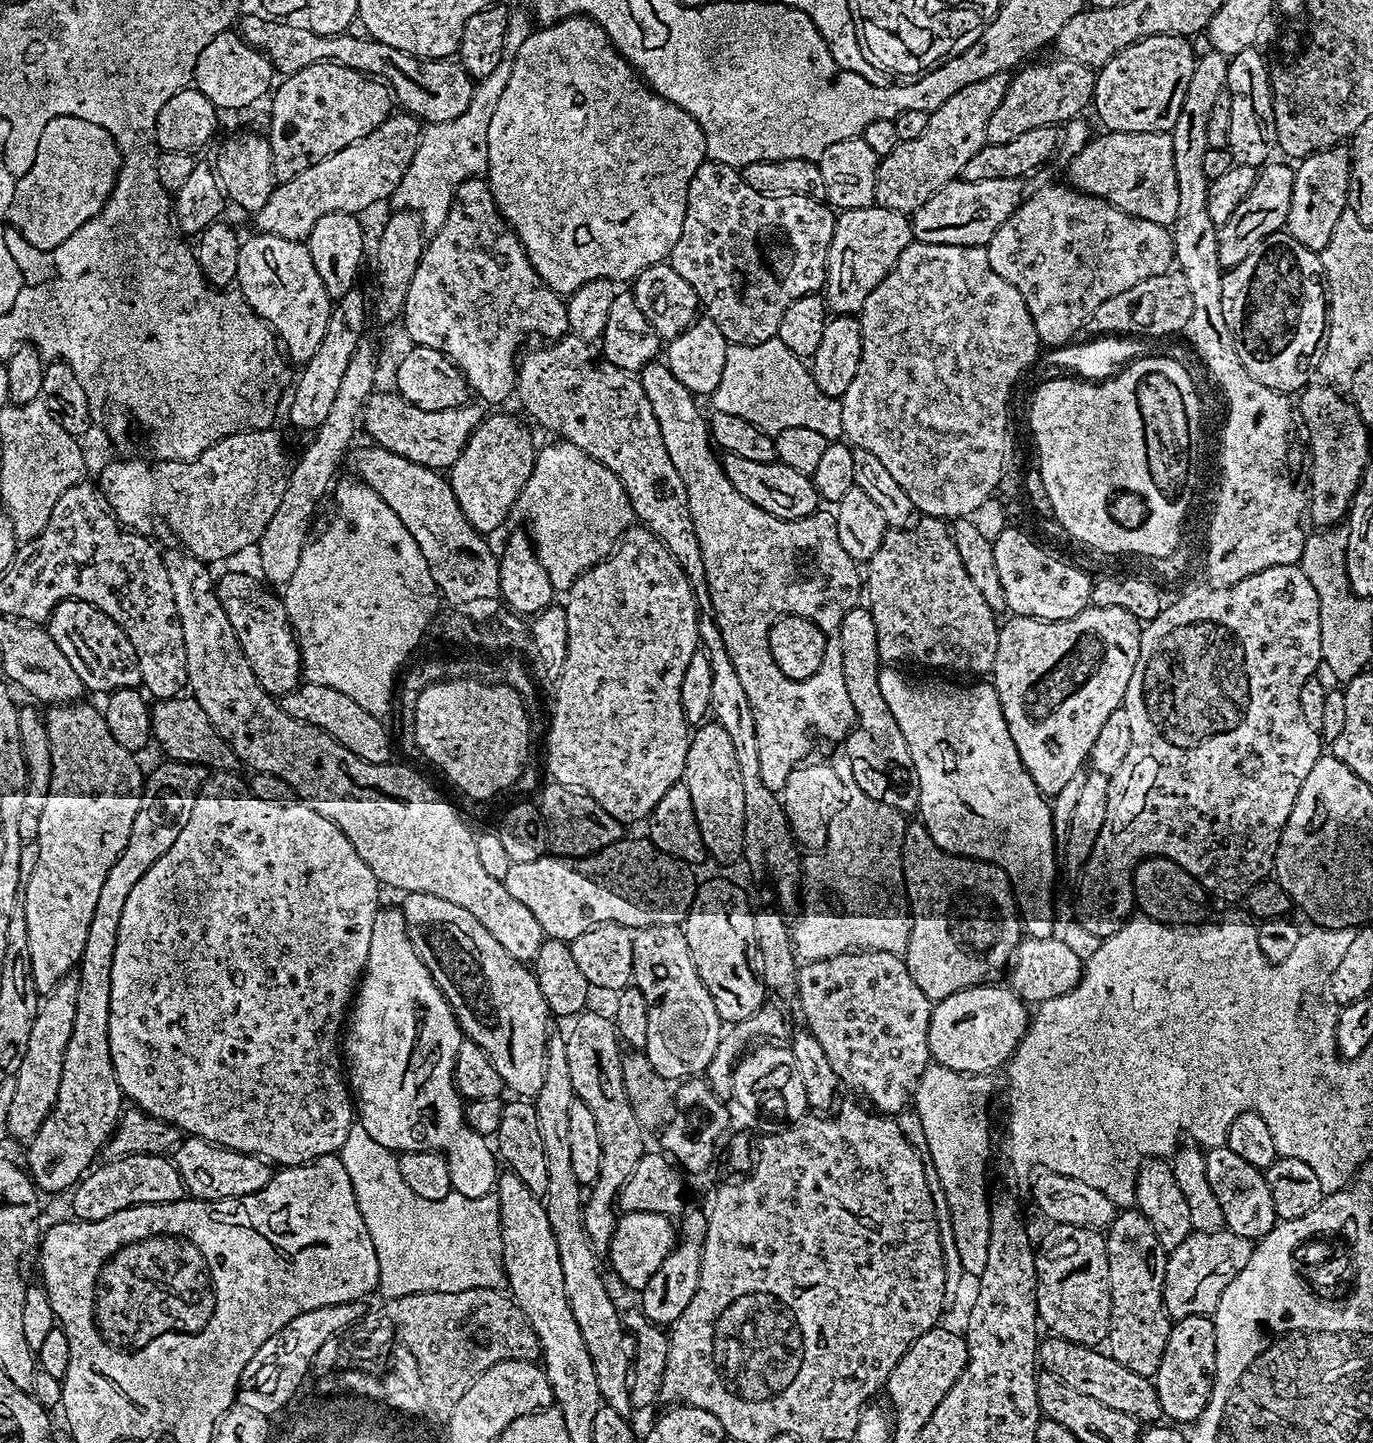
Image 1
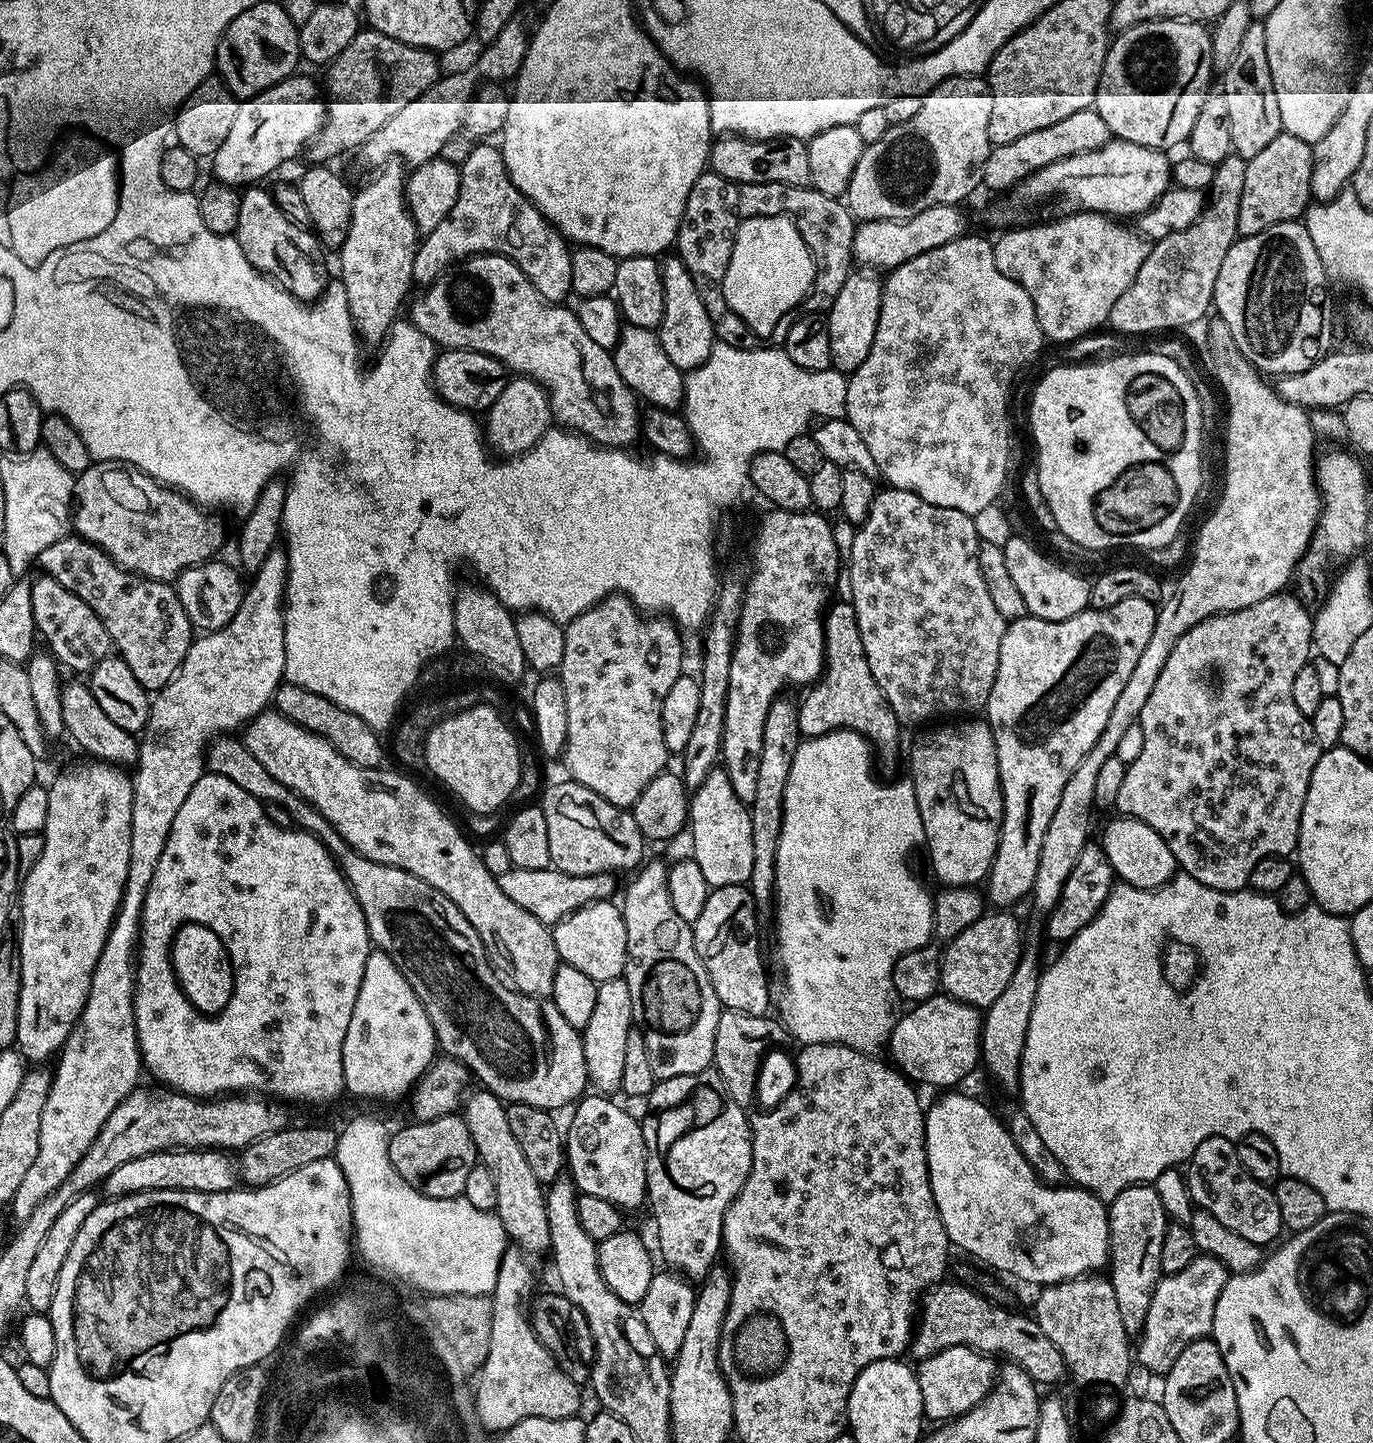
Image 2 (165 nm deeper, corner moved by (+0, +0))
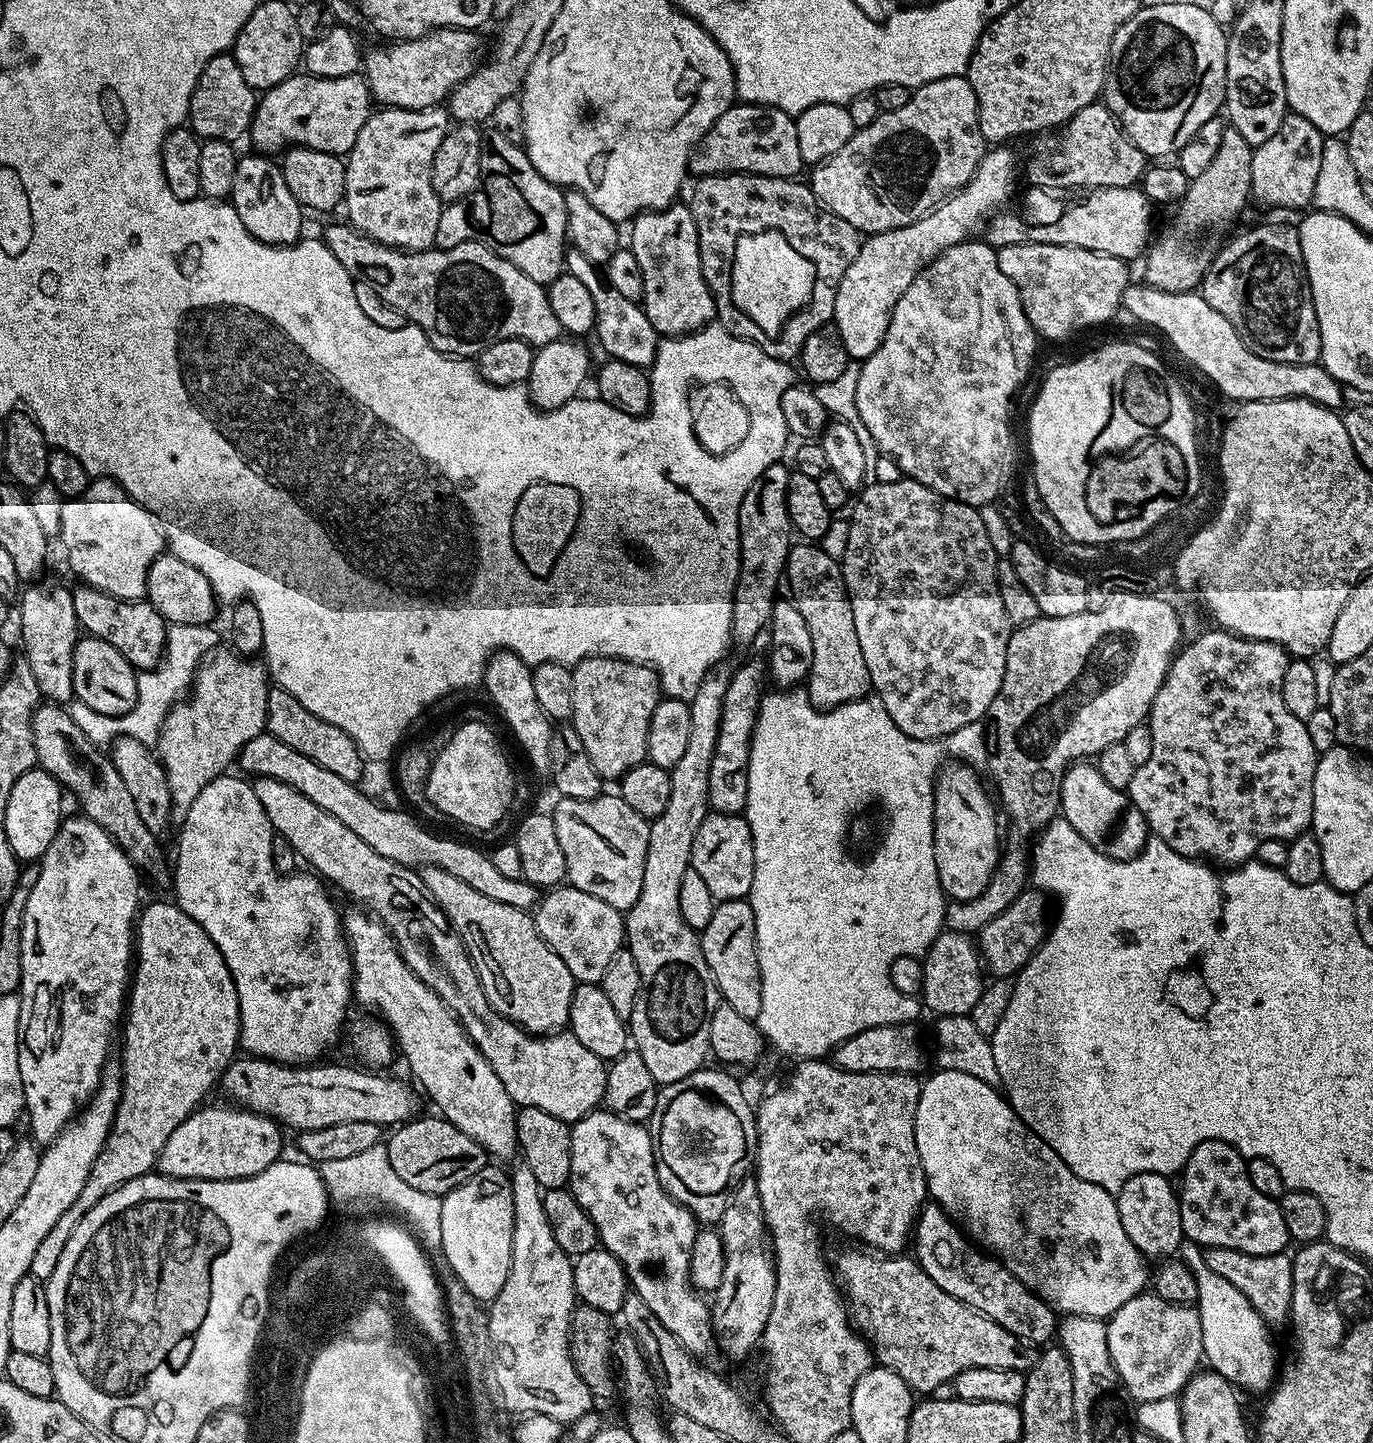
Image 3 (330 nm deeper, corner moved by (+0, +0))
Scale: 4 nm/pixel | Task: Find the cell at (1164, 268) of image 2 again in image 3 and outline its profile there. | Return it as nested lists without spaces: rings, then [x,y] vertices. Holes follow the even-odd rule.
[[[1225,127],[1218,154],[1210,161],[1209,168],[1198,174],[1198,178],[1188,181],[1186,198],[1175,209],[1176,221],[1172,229],[1160,241],[1157,239],[1146,253],[1143,279],[1147,287],[1167,292],[1190,292],[1203,285],[1204,276],[1218,248],[1217,245],[1202,244],[1199,239],[1211,232],[1226,231],[1239,218],[1240,211],[1250,204],[1252,149],[1253,145],[1248,144],[1238,130]]]

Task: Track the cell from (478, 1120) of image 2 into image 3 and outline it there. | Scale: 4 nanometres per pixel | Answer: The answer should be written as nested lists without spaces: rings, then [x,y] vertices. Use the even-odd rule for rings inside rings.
[[[363,910],[352,911],[356,912],[343,913],[342,923],[352,953],[355,999],[361,1000],[364,1004],[373,1004],[380,1011],[379,1019],[388,1025],[388,1030],[398,1045],[399,1055],[400,1052],[404,1055],[404,1060],[412,1071],[411,1079],[419,1085],[427,1099],[429,1096],[440,1107],[437,1108],[439,1115],[454,1126],[458,1126],[462,1134],[474,1138],[474,1142],[481,1144],[484,1151],[493,1157],[512,1155],[515,1157],[518,1152],[516,1142],[518,1105],[510,1098],[510,1094],[506,1094],[502,1078],[494,1074],[494,1066],[486,1062],[486,1058],[480,1053],[478,1046],[474,1046],[474,1042],[460,1025],[460,1019],[448,1009],[446,1002],[442,1002],[442,998],[438,998],[438,994],[434,994],[434,990],[430,990],[430,986],[426,986],[426,982],[422,982],[422,978],[418,978],[418,974],[414,974],[414,970],[410,970],[410,966],[404,964],[399,948],[383,924]]]

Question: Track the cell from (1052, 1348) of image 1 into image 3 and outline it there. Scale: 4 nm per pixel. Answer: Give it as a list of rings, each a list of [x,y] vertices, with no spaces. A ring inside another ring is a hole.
[[[859,1247],[848,1248],[834,1263],[834,1272],[838,1277],[841,1285],[848,1284],[848,1292],[846,1288],[846,1303],[850,1313],[850,1320],[853,1325],[866,1337],[874,1357],[875,1363],[881,1368],[888,1368],[898,1377],[902,1378],[916,1394],[932,1394],[935,1388],[940,1388],[944,1383],[955,1381],[958,1374],[962,1374],[962,1370],[970,1370],[971,1368],[989,1368],[990,1370],[1018,1370],[1027,1373],[1029,1368],[1033,1368],[1036,1364],[1038,1355],[1037,1349],[1028,1341],[1018,1338],[1014,1334],[1010,1334],[1010,1330],[1006,1330],[1002,1326],[998,1326],[998,1322],[994,1322],[990,1318],[983,1316],[978,1310],[974,1310],[966,1302],[962,1302],[958,1298],[954,1298],[950,1294],[946,1294],[942,1290],[942,1286],[938,1286],[938,1282],[934,1282],[930,1278],[930,1274],[926,1274],[920,1269],[920,1265],[915,1259],[908,1254],[877,1254],[872,1250],[861,1250]]]

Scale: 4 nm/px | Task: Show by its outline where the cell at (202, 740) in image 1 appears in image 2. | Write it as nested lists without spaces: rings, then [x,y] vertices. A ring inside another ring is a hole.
[[[232,734],[217,736],[206,749],[206,768],[208,772],[230,778],[230,782],[242,786],[246,794],[265,805],[277,804],[284,807],[297,829],[317,836],[328,847],[328,852],[340,865],[340,871],[352,888],[352,893],[358,898],[358,906],[362,906],[368,936],[379,951],[387,952],[406,982],[410,982],[414,994],[422,1002],[434,1026],[436,1043],[443,1055],[453,1056],[458,1062],[465,1064],[469,1073],[484,1083],[481,1085],[487,1091],[508,1104],[557,1110],[556,1108],[566,1107],[568,1103],[571,1105],[579,1101],[585,1095],[590,1081],[581,1033],[570,1026],[570,1022],[566,1022],[562,1014],[558,1014],[558,1006],[554,1006],[551,999],[527,996],[505,983],[501,973],[492,967],[488,951],[478,938],[478,930],[470,926],[462,910],[458,910],[458,906],[454,906],[454,902],[450,902],[446,894],[436,892],[429,884],[422,882],[422,878],[398,866],[386,866],[358,854],[355,848],[351,848],[340,837],[338,830],[334,830],[334,826],[326,822],[324,815],[313,804],[282,786],[282,782],[278,782],[278,778],[274,778],[274,774],[270,774],[270,770],[266,770],[266,766],[262,766],[262,762],[258,762],[258,758],[250,754],[250,750],[246,750],[243,739]]]

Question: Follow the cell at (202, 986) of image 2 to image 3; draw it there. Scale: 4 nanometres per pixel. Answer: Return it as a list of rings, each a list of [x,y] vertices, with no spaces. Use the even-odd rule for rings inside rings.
[[[156,900],[153,904],[147,904],[145,903],[139,909],[138,919],[134,925],[134,971],[130,976],[130,991],[126,996],[126,1019],[122,1024],[122,1032],[124,1028],[124,1056],[122,1055],[122,1079],[124,1085],[120,1091],[118,1110],[116,1111],[110,1134],[104,1143],[104,1148],[92,1164],[90,1178],[86,1178],[86,1186],[82,1186],[82,1191],[78,1193],[78,1198],[74,1198],[74,1203],[62,1213],[62,1218],[58,1218],[58,1222],[54,1222],[54,1226],[50,1226],[50,1234],[46,1234],[46,1238],[42,1238],[42,1242],[34,1254],[30,1275],[41,1282],[46,1282],[50,1278],[50,1274],[54,1274],[54,1266],[58,1266],[58,1258],[62,1258],[62,1250],[66,1246],[66,1242],[70,1242],[70,1234],[74,1234],[74,1226],[78,1226],[81,1218],[94,1206],[98,1206],[98,1202],[102,1202],[102,1198],[106,1198],[106,1194],[110,1194],[115,1188],[130,1182],[134,1178],[149,1175],[157,1167],[162,1146],[166,1146],[166,1138],[170,1138],[170,1134],[174,1134],[174,1130],[178,1130],[181,1122],[205,1103],[204,1095],[212,1087],[215,1089],[219,1085],[220,1075],[232,1065],[233,1060],[237,1059],[238,1056],[238,1049],[240,1048],[240,1003],[238,1002],[238,990],[234,986],[234,978],[230,974],[230,970],[226,966],[218,946],[212,941],[210,934],[206,934],[206,930],[202,926],[198,926],[198,922],[194,922],[194,918],[190,918],[190,914],[186,914],[176,903],[168,901],[167,904],[164,900]]]

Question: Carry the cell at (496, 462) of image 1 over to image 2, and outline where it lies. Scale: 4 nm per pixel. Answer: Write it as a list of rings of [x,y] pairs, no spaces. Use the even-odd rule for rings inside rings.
[[[522,375],[509,379],[506,390],[498,394],[498,402],[488,407],[486,419],[487,443],[493,453],[504,458],[521,456],[523,452],[531,450],[554,424],[548,393],[537,380]]]

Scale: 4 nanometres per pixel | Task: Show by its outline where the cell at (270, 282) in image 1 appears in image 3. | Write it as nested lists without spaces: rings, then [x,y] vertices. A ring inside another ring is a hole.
[[[264,154],[241,155],[236,161],[234,186],[230,203],[242,218],[242,226],[254,238],[264,244],[278,244],[291,246],[301,239],[304,228],[305,209],[296,201],[294,194],[290,194],[290,186],[286,186],[284,169],[275,159]]]

